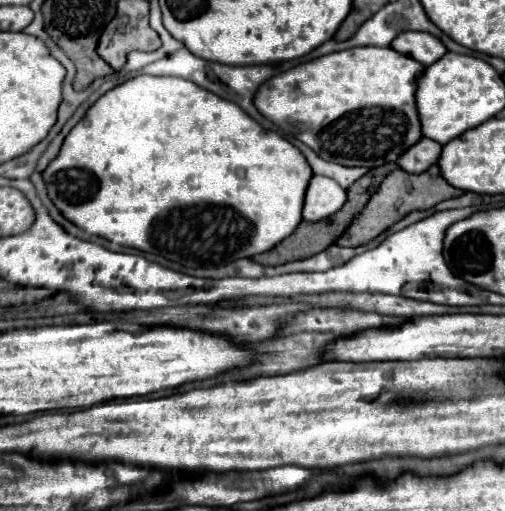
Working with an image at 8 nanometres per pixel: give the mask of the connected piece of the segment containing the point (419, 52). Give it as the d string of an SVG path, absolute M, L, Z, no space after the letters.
M403 32L397 40L393 40L391 48L415 58L423 66L431 66L447 52L443 42L429 32Z

